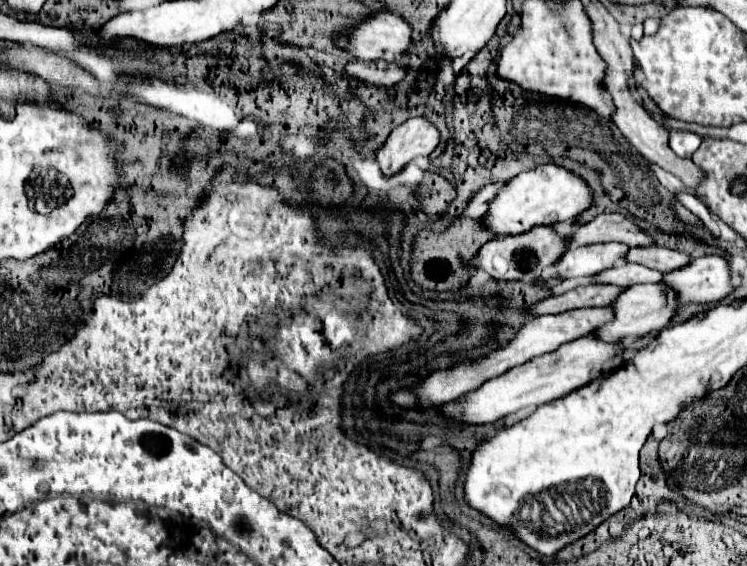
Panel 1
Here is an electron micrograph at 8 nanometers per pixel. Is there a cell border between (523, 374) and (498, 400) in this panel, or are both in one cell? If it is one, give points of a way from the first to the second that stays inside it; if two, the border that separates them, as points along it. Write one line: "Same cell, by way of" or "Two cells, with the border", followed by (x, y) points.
Same cell, by way of (512, 389)

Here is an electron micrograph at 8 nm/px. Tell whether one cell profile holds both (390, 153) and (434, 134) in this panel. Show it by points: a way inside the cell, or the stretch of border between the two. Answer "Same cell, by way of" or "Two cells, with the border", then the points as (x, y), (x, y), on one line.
Same cell, by way of (412, 146)

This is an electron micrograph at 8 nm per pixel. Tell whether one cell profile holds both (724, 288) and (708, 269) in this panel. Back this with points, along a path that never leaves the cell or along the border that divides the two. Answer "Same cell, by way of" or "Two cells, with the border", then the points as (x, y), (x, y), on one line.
Same cell, by way of (714, 279)

